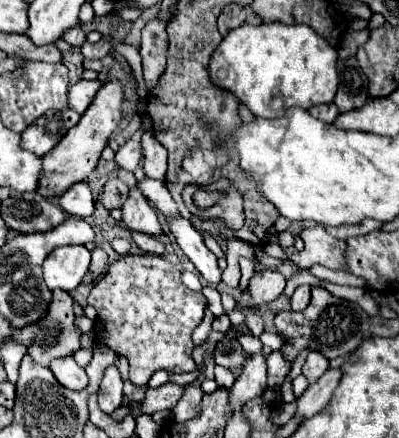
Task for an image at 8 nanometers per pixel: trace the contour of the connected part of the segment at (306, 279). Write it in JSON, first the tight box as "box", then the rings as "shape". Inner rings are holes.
{"box":[283,269,321,299],"shape":[[[299,269],[299,271],[295,271],[293,273],[293,277],[287,281],[287,287],[285,287],[285,291],[283,291],[283,295],[289,299],[291,295],[293,295],[293,291],[299,287],[299,285],[303,285],[303,283],[309,283],[309,285],[319,285],[321,281],[309,271],[309,269]]]}

